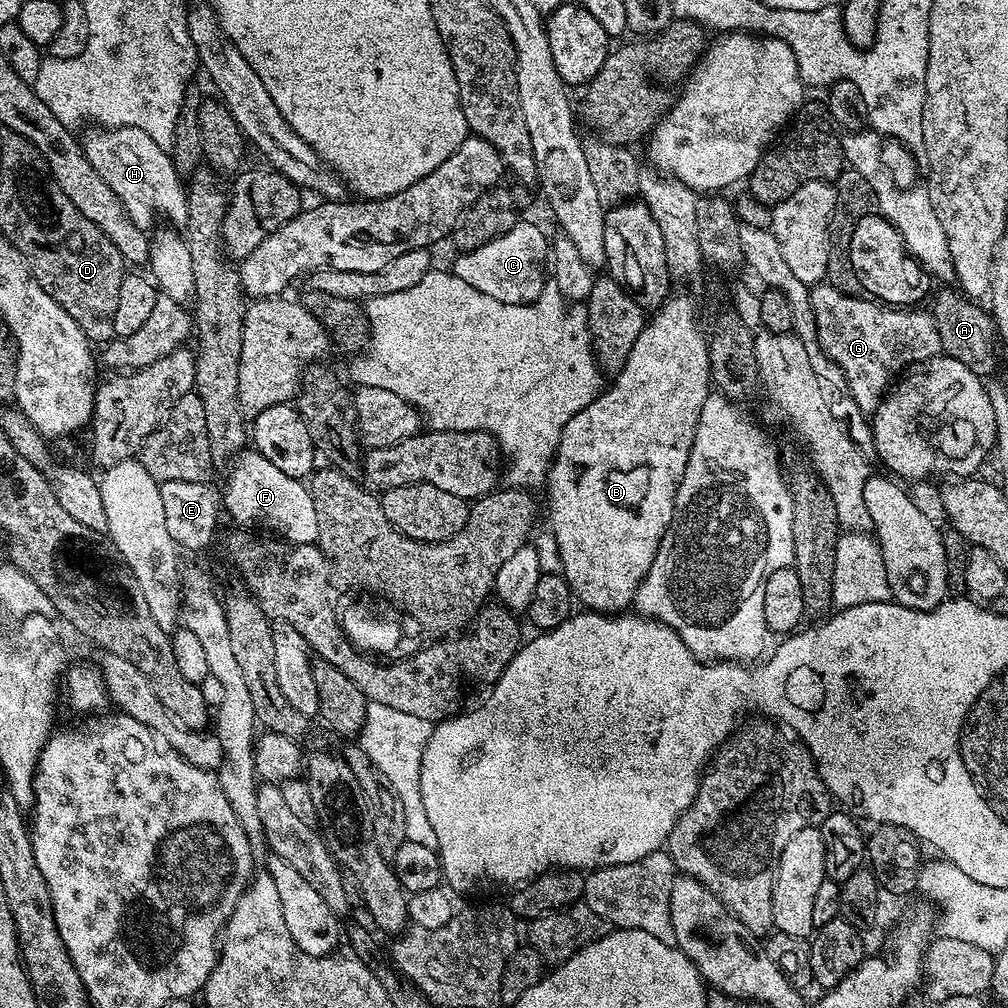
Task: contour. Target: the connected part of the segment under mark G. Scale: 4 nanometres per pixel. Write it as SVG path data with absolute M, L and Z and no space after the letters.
M822 282L822 290L813 287L811 294L815 339L820 339L821 346L828 351L828 356L832 359L831 363L844 371L848 386L854 386L854 391L851 393L857 402L862 402L864 394L872 394L872 400L880 402L878 394L886 394L893 381L905 369L944 352L942 338L938 334L938 326L931 311L903 312L900 308L879 308L880 304L875 299L860 300L859 295L848 296L845 292L839 292L837 288L828 290L828 282Z

